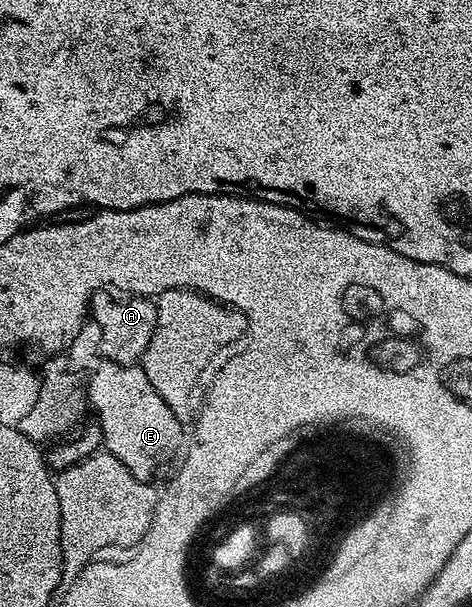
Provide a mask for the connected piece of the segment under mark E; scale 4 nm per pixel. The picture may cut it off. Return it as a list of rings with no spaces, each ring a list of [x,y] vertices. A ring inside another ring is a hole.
[[[113,365],[100,368],[88,379],[87,397],[91,410],[96,410],[94,419],[100,425],[103,450],[118,457],[118,461],[138,477],[138,481],[152,483],[156,466],[166,462],[179,449],[186,427],[178,417],[174,417],[170,405],[166,405],[157,392],[150,393],[145,383],[133,382],[132,395],[128,395],[128,378],[128,371]]]

